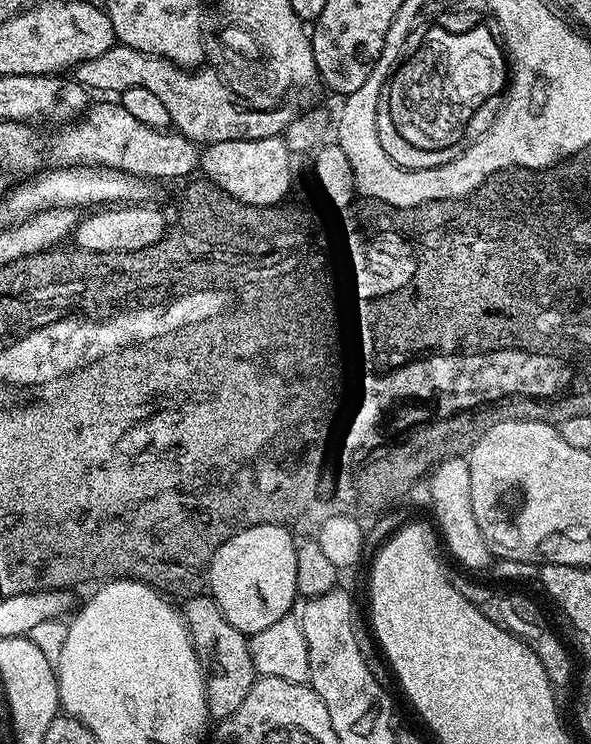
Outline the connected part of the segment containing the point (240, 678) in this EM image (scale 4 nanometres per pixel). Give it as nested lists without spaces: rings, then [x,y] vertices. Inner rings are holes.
[[[211,595],[191,596],[189,600],[183,601],[182,615],[196,656],[206,665],[208,715],[213,721],[219,722],[234,714],[238,706],[246,702],[246,694],[250,694],[258,679],[250,658],[248,637],[226,622],[222,610]]]

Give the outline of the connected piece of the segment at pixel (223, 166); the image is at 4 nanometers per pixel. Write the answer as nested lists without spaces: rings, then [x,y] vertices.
[[[280,136],[261,140],[235,140],[214,142],[203,149],[199,167],[203,175],[219,186],[228,196],[252,204],[255,208],[267,208],[281,203],[292,184],[292,160],[289,148]]]

